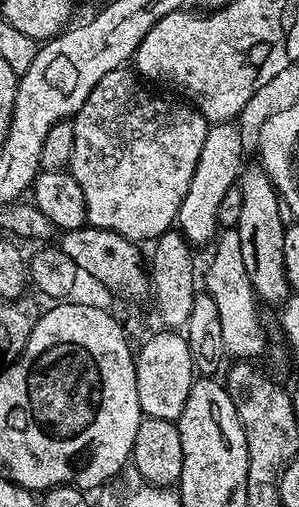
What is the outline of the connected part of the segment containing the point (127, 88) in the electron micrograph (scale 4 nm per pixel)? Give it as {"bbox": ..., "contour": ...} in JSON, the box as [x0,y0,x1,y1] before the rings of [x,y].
{"bbox":[70,68,210,244],"contour":[[[121,68],[108,72],[98,84],[94,85],[93,91],[87,96],[86,102],[77,111],[72,122],[74,152],[70,163],[70,173],[74,176],[74,180],[78,180],[78,184],[82,184],[82,196],[86,196],[87,225],[97,226],[110,232],[118,232],[123,238],[129,238],[130,241],[137,244],[151,243],[153,240],[161,238],[168,230],[173,229],[174,223],[180,216],[180,205],[186,196],[186,188],[190,188],[194,168],[198,168],[198,156],[202,152],[202,144],[206,140],[206,132],[210,125],[208,119],[203,118],[199,110],[187,101],[171,102],[168,98],[159,98],[158,95],[151,94],[147,88],[149,89],[131,69]]]}

